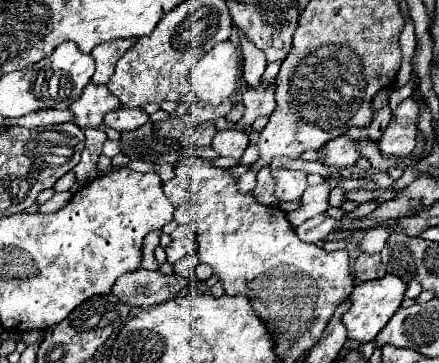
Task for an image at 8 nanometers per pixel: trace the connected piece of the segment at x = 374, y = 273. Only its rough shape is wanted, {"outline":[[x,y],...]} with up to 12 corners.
{"outline":[[360,255],[354,263],[358,281],[386,275],[380,255]]}

